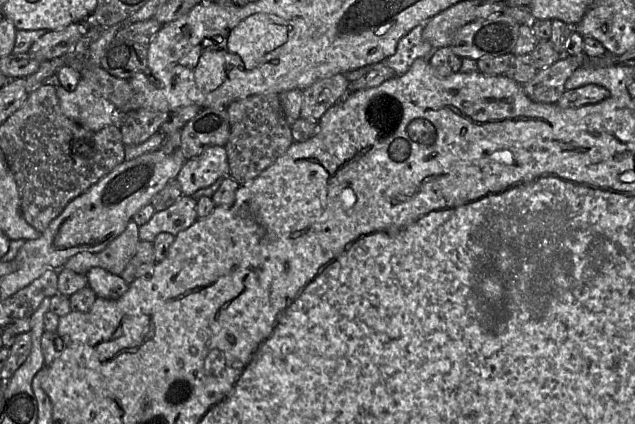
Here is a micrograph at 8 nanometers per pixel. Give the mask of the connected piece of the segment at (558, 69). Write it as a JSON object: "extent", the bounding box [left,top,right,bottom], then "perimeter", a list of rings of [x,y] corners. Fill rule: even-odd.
{"extent":[523,53,585,104],"perimeter":[[[584,53],[564,55],[552,65],[540,69],[530,81],[523,84],[524,93],[534,102],[556,104],[566,91],[567,79],[585,62]]]}

